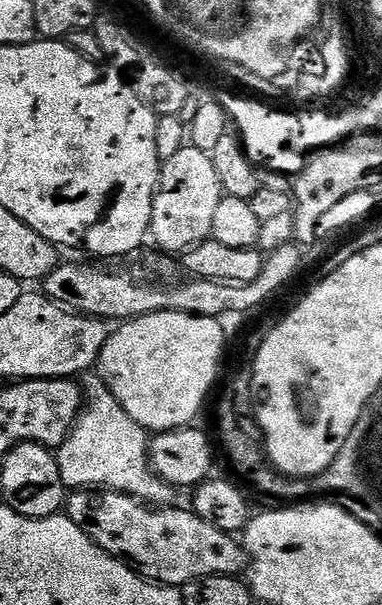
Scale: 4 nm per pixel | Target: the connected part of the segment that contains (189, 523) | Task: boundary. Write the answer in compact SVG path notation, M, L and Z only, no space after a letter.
M75 490L65 501L65 514L74 524L84 528L97 546L101 546L110 556L117 556L132 565L144 580L182 586L206 576L238 577L239 571L248 567L247 550L232 533L205 522L194 510L171 507L152 506L124 492L108 491L104 494L99 490Z

